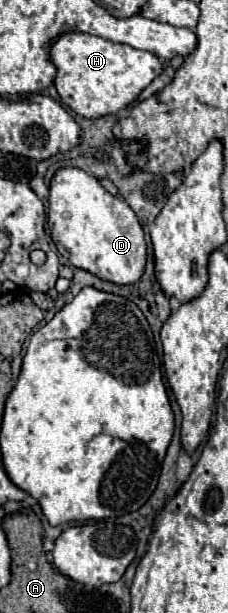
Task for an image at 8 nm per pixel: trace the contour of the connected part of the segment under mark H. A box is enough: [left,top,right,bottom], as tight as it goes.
[51,32,163,120]

